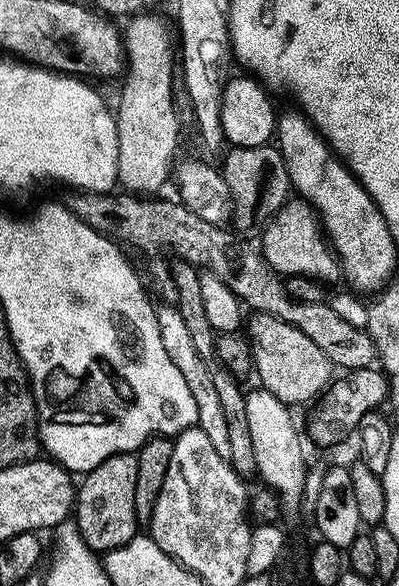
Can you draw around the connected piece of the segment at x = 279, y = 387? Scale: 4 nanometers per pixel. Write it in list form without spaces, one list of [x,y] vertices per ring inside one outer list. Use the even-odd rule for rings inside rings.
[[[254,314],[252,316],[253,324],[248,324],[247,331],[251,336],[253,344],[253,362],[255,364],[256,378],[261,378],[260,386],[264,390],[269,391],[279,401],[283,401],[291,409],[298,409],[304,403],[309,403],[312,399],[320,400],[322,396],[329,390],[335,379],[335,366],[330,361],[318,345],[315,345],[311,338],[300,331],[293,324],[287,324],[281,319],[277,319],[273,315]]]

